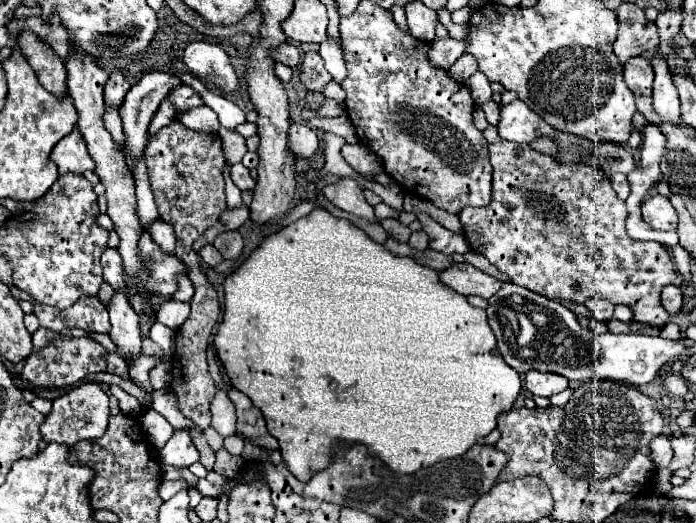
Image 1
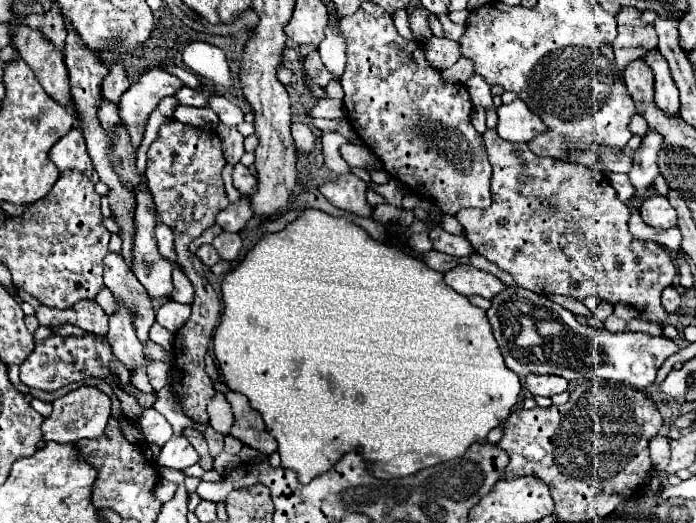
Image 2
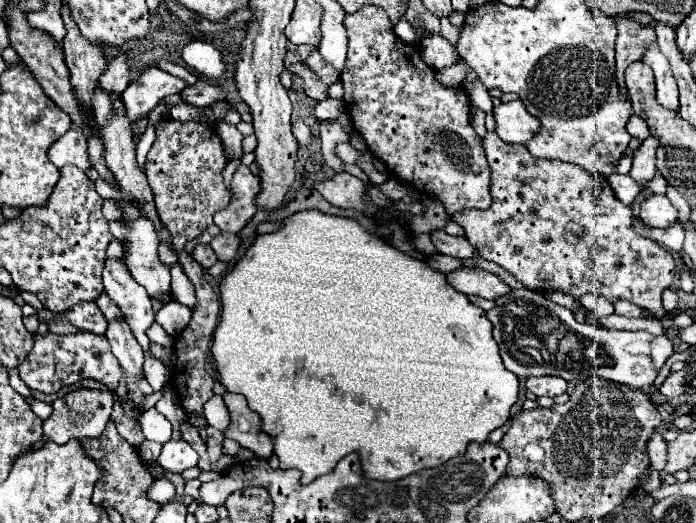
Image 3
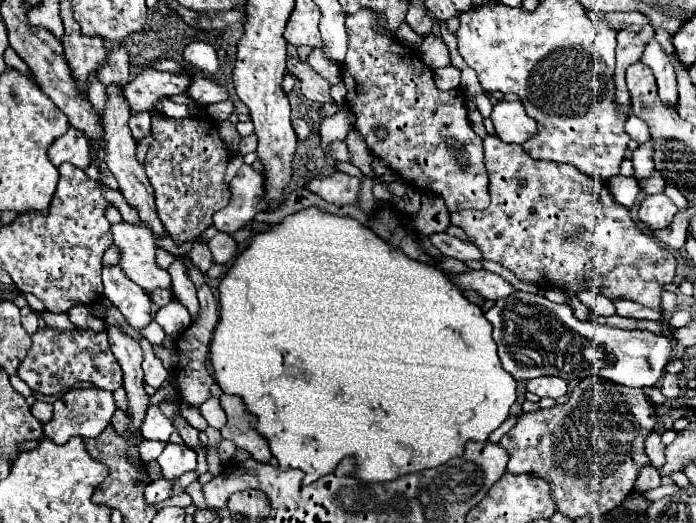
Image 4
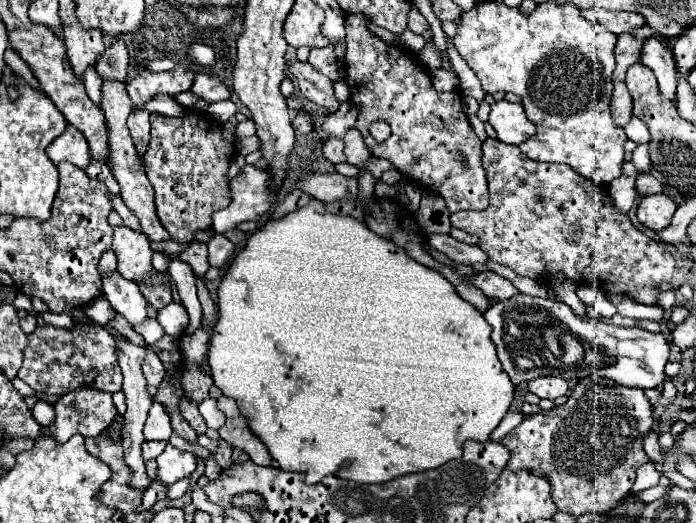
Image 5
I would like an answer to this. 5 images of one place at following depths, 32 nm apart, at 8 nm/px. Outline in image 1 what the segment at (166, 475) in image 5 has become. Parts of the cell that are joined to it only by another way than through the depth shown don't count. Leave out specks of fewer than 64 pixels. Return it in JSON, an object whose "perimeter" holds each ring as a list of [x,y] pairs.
{"perimeter":[[[186,428],[180,432],[174,432],[174,436],[160,450],[158,460],[160,460],[160,464],[174,466],[174,468],[188,468],[194,462],[198,462],[198,450],[192,444]]]}

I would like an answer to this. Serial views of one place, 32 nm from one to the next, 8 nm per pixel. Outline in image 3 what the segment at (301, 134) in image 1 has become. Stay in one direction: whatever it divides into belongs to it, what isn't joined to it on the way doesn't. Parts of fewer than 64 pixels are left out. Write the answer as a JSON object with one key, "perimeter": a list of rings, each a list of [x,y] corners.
{"perimeter":[[[294,120],[294,122],[292,122],[292,132],[294,132],[298,144],[304,144],[304,146],[310,144],[312,134],[310,134],[310,128],[306,126],[306,122],[302,122],[302,120]]]}

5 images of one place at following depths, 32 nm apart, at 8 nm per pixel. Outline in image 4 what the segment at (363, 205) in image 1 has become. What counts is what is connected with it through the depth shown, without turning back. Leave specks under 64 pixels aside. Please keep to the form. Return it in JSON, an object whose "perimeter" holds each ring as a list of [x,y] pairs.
{"perimeter":[[[334,172],[330,176],[312,178],[306,188],[332,204],[358,204],[360,180],[342,172]]]}

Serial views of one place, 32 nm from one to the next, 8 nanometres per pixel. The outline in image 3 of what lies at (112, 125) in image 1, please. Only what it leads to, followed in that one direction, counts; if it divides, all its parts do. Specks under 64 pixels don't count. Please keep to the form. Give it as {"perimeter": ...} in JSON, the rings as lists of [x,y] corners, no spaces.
{"perimeter":[[[100,84],[94,88],[94,94],[92,94],[92,108],[94,108],[94,114],[96,114],[98,126],[104,126],[104,120],[112,114],[112,104],[110,104],[108,94],[100,88]]]}

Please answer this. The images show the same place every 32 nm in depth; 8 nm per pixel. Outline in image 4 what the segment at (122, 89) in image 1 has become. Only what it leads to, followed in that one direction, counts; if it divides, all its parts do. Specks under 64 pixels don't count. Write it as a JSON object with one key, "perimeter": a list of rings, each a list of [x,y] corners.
{"perimeter":[[[122,44],[110,48],[110,52],[106,54],[106,62],[98,70],[98,76],[104,86],[108,84],[126,86],[128,84],[128,52]]]}

